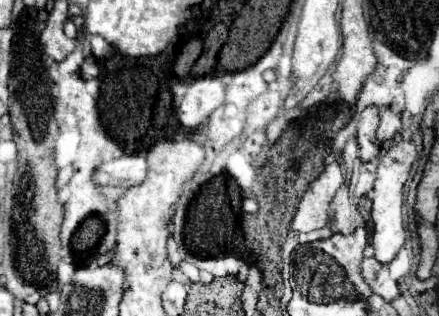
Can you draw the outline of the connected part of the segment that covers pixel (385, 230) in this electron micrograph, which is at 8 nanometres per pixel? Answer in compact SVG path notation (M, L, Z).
M398 137L390 151L380 157L378 163L378 175L374 183L374 195L372 195L372 221L374 221L374 235L372 235L372 245L376 249L374 257L380 263L390 263L400 247L406 241L406 227L404 227L404 215L402 215L402 201L404 201L404 183L410 175L410 169L416 161L416 145L408 139Z

